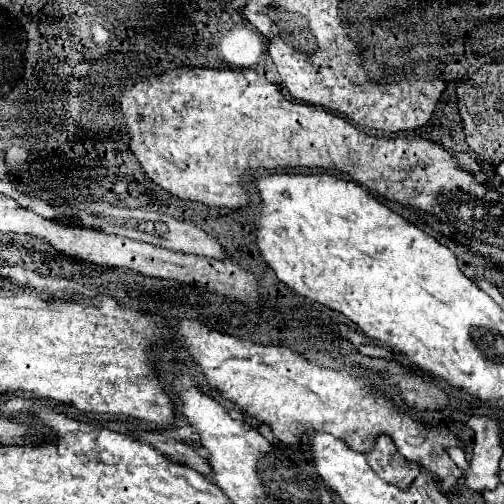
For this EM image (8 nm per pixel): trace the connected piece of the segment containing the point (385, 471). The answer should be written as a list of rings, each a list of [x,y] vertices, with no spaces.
[[[383,434],[375,438],[373,450],[369,450],[365,458],[379,478],[395,484],[399,490],[409,490],[415,476],[421,472],[421,464],[415,464],[405,456],[399,456],[393,440]]]

